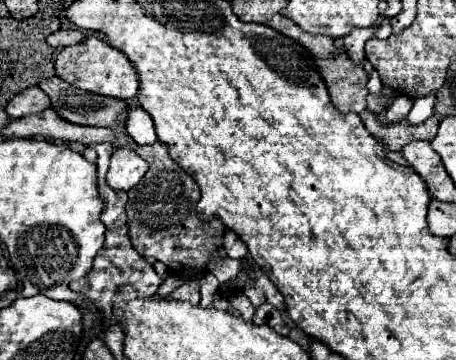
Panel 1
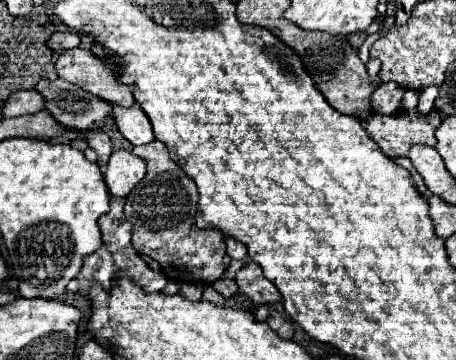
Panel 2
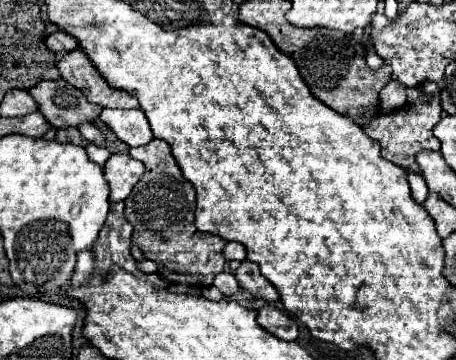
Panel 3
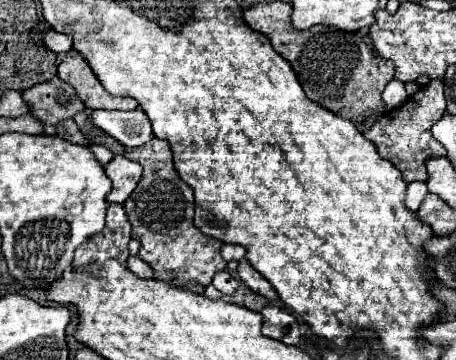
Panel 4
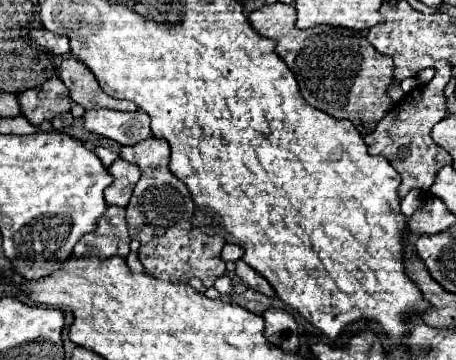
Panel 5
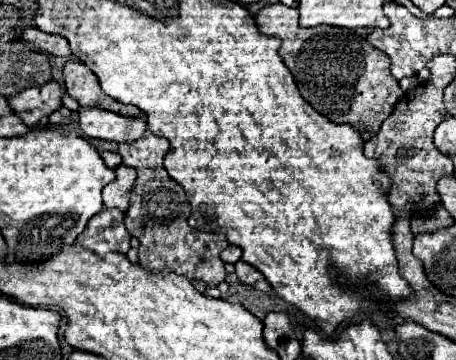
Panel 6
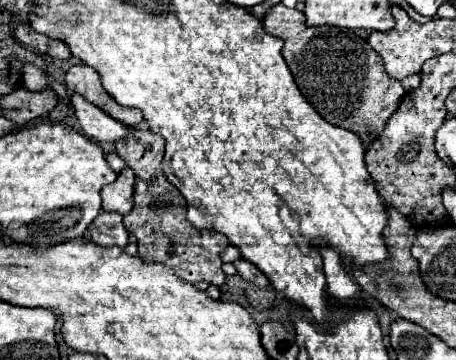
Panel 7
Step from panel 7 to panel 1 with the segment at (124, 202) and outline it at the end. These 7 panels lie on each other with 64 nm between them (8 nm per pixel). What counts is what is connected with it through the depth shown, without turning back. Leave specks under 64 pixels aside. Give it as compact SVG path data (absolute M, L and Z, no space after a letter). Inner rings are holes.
M118 148L112 154L106 180L114 190L130 190L140 182L140 178L146 172L148 172L148 162L144 158L140 158L130 148Z

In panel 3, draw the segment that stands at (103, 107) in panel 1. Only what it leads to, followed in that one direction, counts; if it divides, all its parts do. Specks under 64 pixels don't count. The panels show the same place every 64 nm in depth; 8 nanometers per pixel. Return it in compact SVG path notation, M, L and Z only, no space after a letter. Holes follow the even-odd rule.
M42 80L30 94L38 102L38 110L54 128L78 128L84 122L100 118L102 108L86 100L86 96L66 80Z

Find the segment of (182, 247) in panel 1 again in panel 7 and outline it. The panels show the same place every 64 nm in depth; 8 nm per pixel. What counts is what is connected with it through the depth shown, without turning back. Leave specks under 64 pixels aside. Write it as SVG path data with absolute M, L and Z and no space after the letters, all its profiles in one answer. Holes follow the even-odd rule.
M136 130L130 136L116 142L116 154L136 174L134 208L124 216L124 226L138 238L138 256L148 262L160 262L172 268L180 278L196 284L206 280L212 286L222 286L226 274L222 272L220 252L228 246L228 240L212 230L196 230L186 220L186 200L174 184L168 184L160 164L164 156L166 140L150 130Z

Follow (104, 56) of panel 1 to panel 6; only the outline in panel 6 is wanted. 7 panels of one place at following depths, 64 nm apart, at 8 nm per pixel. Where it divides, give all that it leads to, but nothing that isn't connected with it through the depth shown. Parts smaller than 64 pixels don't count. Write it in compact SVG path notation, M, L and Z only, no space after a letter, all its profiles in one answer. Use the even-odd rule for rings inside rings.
M68 60L64 64L64 86L66 92L80 104L80 106L100 106L104 110L112 110L124 116L138 116L140 110L130 104L120 104L106 96L98 84L96 74L78 60Z

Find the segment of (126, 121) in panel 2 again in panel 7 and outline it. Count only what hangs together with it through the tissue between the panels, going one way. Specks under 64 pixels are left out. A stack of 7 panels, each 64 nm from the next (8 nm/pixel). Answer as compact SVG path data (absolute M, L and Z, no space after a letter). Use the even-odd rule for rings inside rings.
M78 94L72 96L72 104L82 132L92 140L114 142L114 140L122 140L124 136L128 136L128 132L134 130L134 128L126 128L126 124L120 124L120 120L114 120L112 116L104 114L94 104L88 104Z

